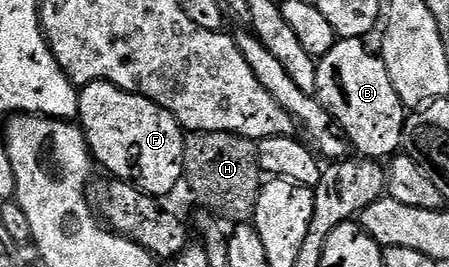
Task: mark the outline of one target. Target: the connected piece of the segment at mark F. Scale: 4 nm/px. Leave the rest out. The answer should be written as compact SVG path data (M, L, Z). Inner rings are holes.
M95 81L79 90L80 111L78 124L84 130L95 162L105 169L117 181L127 181L135 185L142 193L148 193L154 198L164 199L167 193L176 189L176 184L184 181L184 138L185 130L176 122L176 117L170 111L158 107L148 97L140 93L122 91L109 81Z

